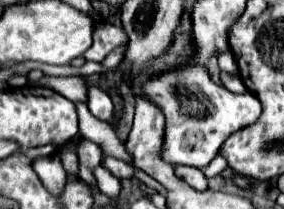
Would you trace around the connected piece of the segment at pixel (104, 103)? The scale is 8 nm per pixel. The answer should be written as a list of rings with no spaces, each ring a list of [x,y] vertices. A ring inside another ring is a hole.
[[[94,83],[89,88],[88,108],[99,120],[106,122],[113,115],[113,103],[109,95],[101,88],[99,83]]]

